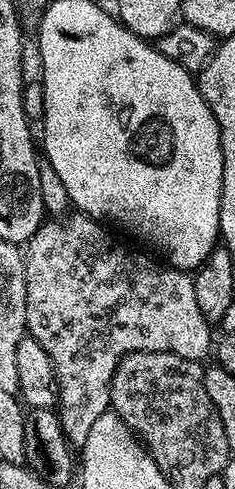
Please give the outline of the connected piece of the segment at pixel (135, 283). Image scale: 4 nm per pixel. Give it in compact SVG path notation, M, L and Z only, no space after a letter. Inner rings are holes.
M83 213L52 217L41 223L22 251L27 334L50 353L56 374L62 433L66 433L68 444L74 449L83 449L94 421L109 414L110 385L122 357L135 351L169 351L178 357L204 361L214 347L213 328L198 309L194 297L193 276L123 247L103 226L103 222Z

